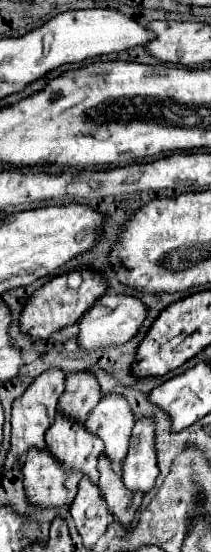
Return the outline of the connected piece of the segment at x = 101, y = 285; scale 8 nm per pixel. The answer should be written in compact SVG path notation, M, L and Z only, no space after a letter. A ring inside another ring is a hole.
M92 271L82 273L82 285L78 289L70 289L66 283L66 277L68 277L68 273L54 277L28 299L28 303L20 315L20 329L24 333L28 333L32 339L46 339L52 333L78 323L78 319L82 319L82 315L92 307L92 303L96 303L96 299L100 295L104 295L108 289L106 279Z

